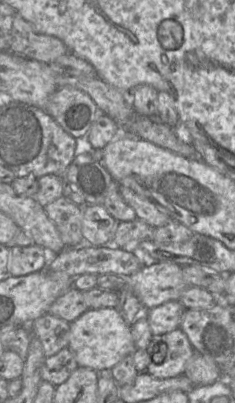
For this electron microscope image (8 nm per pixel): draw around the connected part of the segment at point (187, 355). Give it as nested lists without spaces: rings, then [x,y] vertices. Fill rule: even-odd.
[[[180,328],[163,335],[153,336],[146,349],[150,355],[150,362],[145,372],[158,379],[184,375],[186,364],[195,353],[188,337]],[[159,343],[166,344],[167,353],[162,363],[155,364],[151,360],[151,356],[154,347]]]

